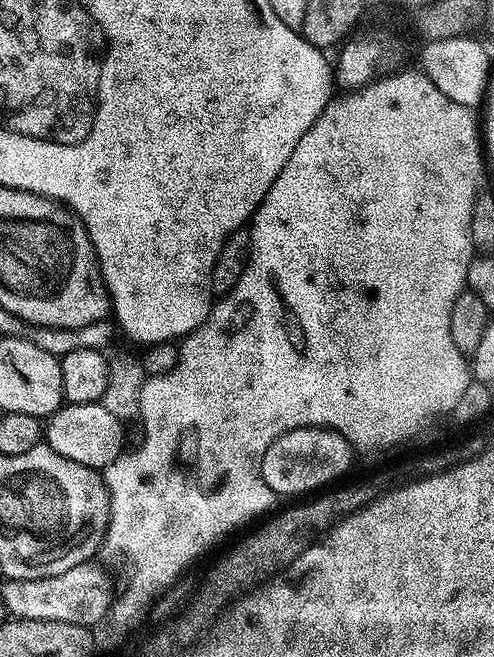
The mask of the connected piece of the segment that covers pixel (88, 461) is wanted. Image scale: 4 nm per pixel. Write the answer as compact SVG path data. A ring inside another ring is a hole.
M65 403L46 424L46 443L58 456L65 456L82 466L103 470L125 451L122 421L99 404Z

